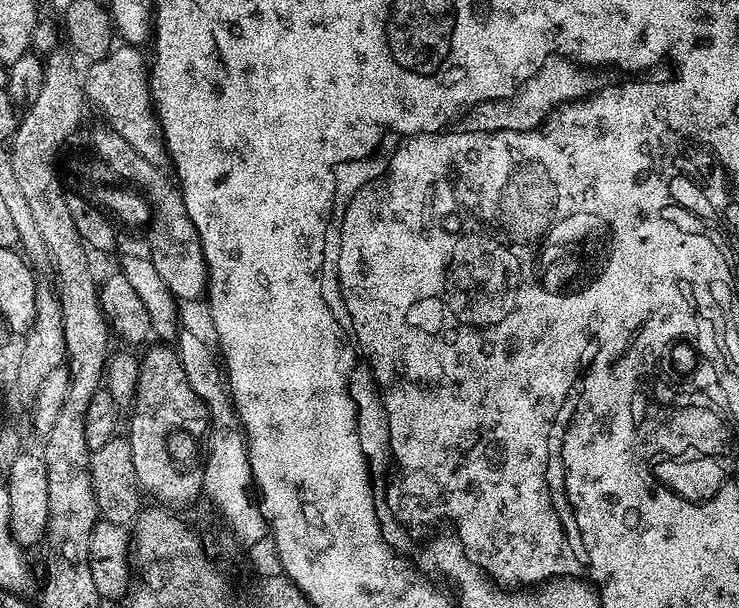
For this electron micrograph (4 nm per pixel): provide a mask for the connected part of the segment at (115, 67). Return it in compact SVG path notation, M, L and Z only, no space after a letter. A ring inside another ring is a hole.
M121 43L113 47L107 56L89 63L88 76L83 77L84 95L100 107L107 127L122 134L142 158L163 165L166 160L164 138L160 134L160 121L157 120L150 91L150 68L139 47Z

